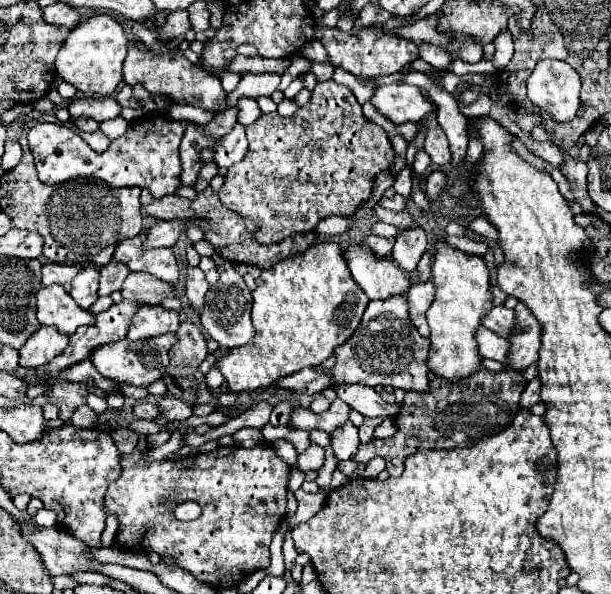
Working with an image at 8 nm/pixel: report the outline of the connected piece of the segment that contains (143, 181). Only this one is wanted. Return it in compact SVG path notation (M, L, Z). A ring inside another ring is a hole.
M149 113L133 121L127 133L111 141L105 153L95 153L74 131L59 123L37 123L29 131L29 149L35 157L39 179L47 185L59 185L71 179L95 177L111 187L147 187L153 197L173 195L181 187L179 143L185 133L185 121L167 121L165 115Z

